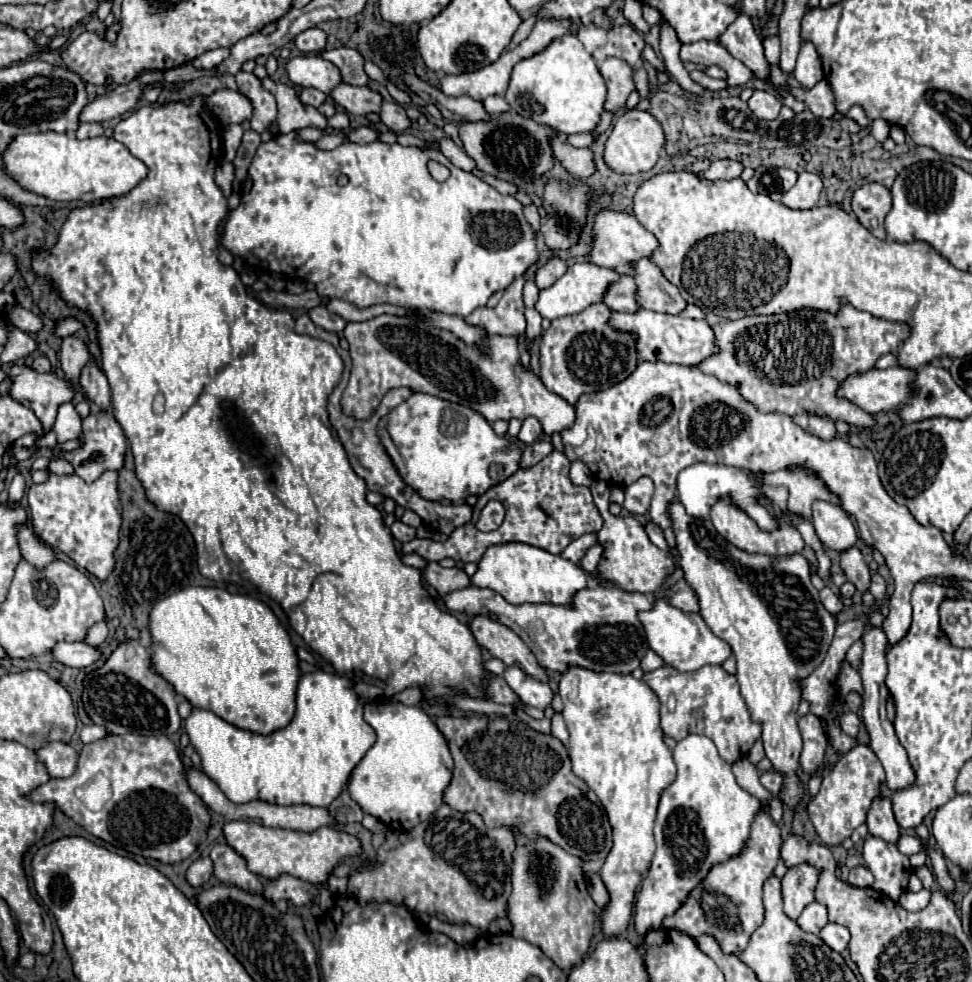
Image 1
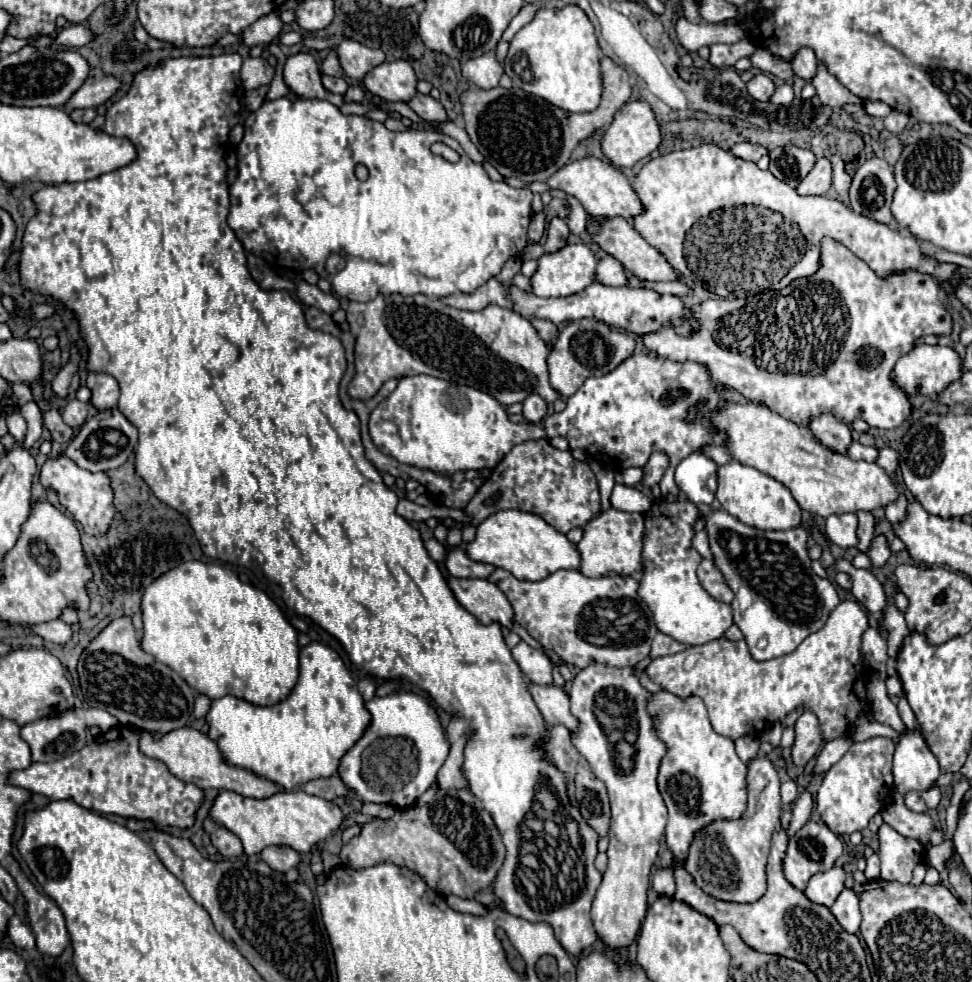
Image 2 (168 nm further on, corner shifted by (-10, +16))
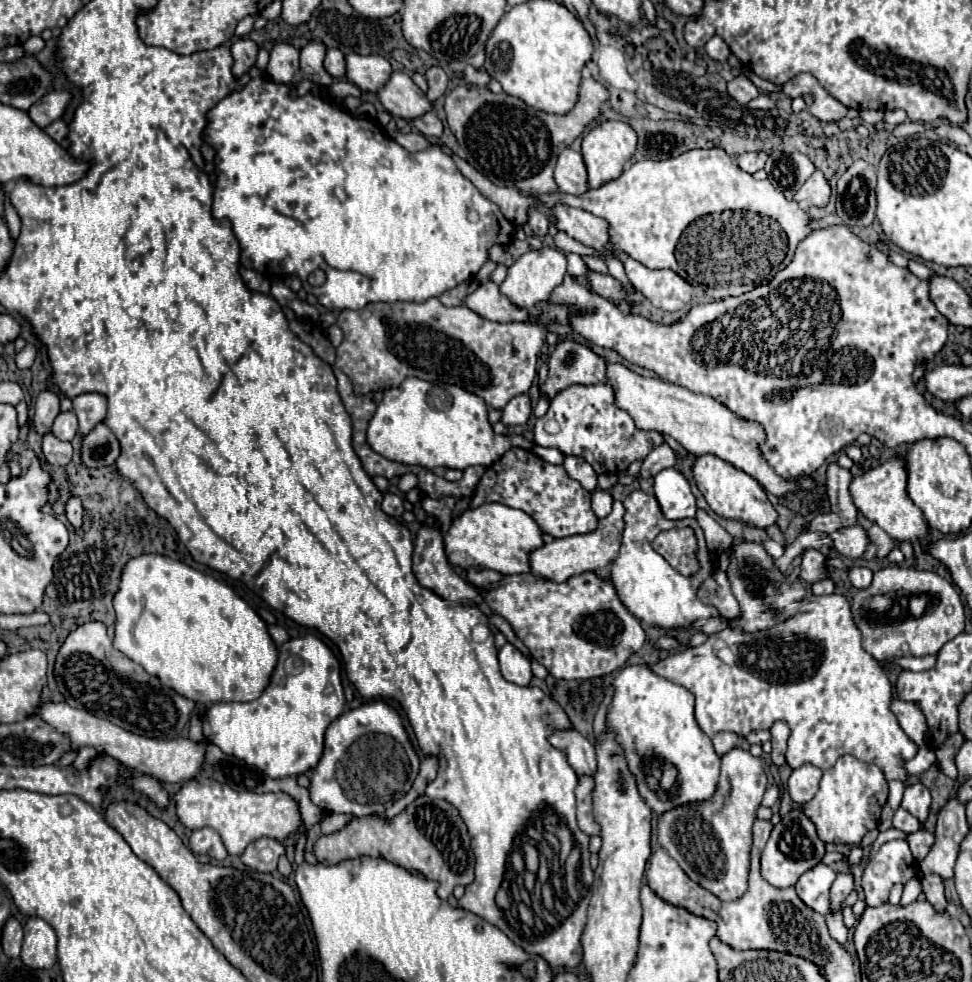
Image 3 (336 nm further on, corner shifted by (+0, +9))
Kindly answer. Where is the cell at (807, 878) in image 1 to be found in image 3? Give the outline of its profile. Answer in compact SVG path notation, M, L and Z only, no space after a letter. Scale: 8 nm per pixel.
M790 811L774 827L774 831L772 831L772 835L764 847L762 877L778 889L792 887L792 885L796 885L800 875L804 875L806 871L810 871L812 867L816 867L822 861L824 853L826 853L824 843L818 839L816 827L812 825L812 821L802 811Z

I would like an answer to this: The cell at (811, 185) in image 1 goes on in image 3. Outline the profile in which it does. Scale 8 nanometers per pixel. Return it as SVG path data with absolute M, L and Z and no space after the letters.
M814 171L810 175L810 179L806 179L806 183L800 187L800 191L794 195L796 201L806 201L810 205L818 205L824 207L830 199L830 185L826 181L826 177L822 175L822 171Z

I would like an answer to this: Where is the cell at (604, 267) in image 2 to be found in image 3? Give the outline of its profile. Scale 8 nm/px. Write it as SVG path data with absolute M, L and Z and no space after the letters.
M570 253L570 255L568 255L568 273L570 273L578 283L582 283L582 287L586 287L588 291L594 293L594 289L590 287L590 279L586 279L586 271L588 271L586 261L584 261L580 255Z

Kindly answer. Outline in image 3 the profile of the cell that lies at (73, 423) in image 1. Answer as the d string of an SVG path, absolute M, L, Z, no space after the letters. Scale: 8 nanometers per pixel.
M62 411L52 425L52 433L62 441L72 441L78 433L78 419L72 411Z

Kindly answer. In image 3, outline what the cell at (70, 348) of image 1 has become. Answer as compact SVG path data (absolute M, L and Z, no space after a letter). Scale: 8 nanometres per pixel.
M46 389L36 397L36 405L34 405L34 423L40 435L44 435L50 427L52 421L56 419L56 415L60 413L60 397L56 391Z

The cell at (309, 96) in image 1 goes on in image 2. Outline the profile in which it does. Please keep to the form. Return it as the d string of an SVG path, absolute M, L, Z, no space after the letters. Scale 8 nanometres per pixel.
M332 48L330 50L330 54L326 56L326 60L322 62L322 72L324 74L328 74L328 76L344 76L344 72L342 72L342 66L340 66L340 60L338 60L338 54L336 54L336 50Z

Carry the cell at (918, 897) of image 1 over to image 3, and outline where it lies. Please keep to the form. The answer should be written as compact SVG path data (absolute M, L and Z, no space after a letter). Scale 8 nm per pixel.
M916 875L914 879L910 879L910 881L906 883L900 905L910 905L910 903L916 901L920 895L922 895L922 879L920 879L920 875Z

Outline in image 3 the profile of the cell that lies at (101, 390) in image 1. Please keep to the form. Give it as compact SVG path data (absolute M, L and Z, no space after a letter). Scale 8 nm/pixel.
M82 393L72 399L74 413L80 423L80 433L88 433L106 417L106 397L100 393Z

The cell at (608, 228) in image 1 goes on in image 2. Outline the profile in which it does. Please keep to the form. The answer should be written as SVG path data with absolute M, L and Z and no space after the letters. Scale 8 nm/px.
M584 156L580 160L566 164L552 178L548 178L548 186L560 188L560 190L572 194L574 198L578 198L582 202L582 206L586 208L586 212L592 216L606 216L606 218L622 216L622 218L630 220L632 216L640 214L640 208L642 208L628 178L620 170L616 170L612 164L608 164L606 160L600 160L594 156Z

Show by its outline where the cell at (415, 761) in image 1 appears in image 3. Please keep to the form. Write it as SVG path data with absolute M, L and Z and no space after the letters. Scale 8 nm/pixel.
M372 701L358 709L350 709L342 713L326 731L324 741L324 755L318 763L318 767L312 771L310 779L310 799L316 807L320 807L326 813L350 813L354 817L366 817L384 811L386 805L398 801L402 795L406 795L420 771L420 757L410 743L410 737L402 725L402 717L398 711L384 703L384 701Z

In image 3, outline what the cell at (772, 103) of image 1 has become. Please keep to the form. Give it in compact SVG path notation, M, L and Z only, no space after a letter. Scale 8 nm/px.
M744 75L732 79L728 83L728 93L740 103L740 105L748 105L754 97L758 97L758 89L754 87L752 81L748 81Z

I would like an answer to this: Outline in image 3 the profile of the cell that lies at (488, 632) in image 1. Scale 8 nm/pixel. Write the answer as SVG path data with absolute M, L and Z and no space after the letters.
M422 527L418 531L416 543L414 543L414 575L420 581L420 585L424 585L426 589L432 589L434 593L438 593L440 597L444 597L450 603L458 603L458 601L470 601L472 605L476 605L476 597L480 595L476 587L472 587L470 583L466 583L448 563L446 553L444 553L444 541L442 541L442 533L438 529L428 529Z

